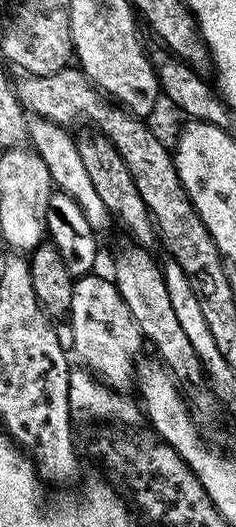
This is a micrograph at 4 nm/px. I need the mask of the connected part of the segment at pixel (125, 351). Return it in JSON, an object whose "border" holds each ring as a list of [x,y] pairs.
{"border":[[[97,272],[86,274],[78,277],[72,288],[71,308],[67,316],[67,323],[71,328],[71,342],[73,344],[74,357],[76,356],[82,361],[80,362],[87,370],[95,375],[106,386],[112,387],[118,392],[131,388],[136,375],[136,360],[141,352],[141,348],[145,346],[144,338],[138,325],[135,324],[134,317],[131,316],[131,310],[127,307],[126,301],[123,300],[121,294],[117,290],[117,285],[108,277],[101,278]]]}

